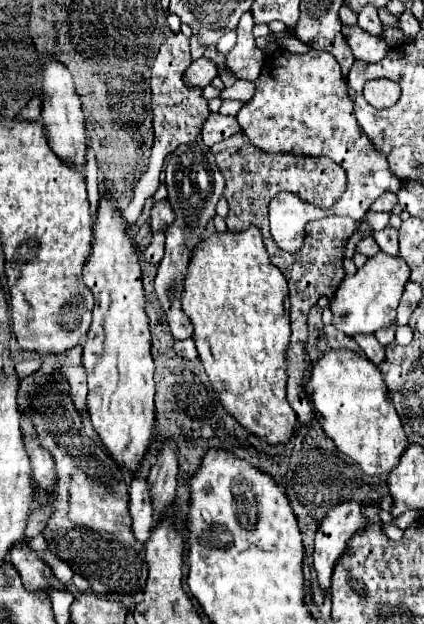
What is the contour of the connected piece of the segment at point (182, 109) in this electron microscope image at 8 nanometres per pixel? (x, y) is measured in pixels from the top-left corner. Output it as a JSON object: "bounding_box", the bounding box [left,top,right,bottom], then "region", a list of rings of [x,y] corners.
{"bounding_box":[122,32,210,226],"region":[[[180,32],[176,36],[170,36],[162,46],[160,52],[152,64],[152,76],[150,76],[150,86],[152,86],[152,112],[154,112],[154,146],[152,146],[152,156],[150,156],[150,164],[146,174],[140,178],[140,182],[134,188],[134,198],[128,204],[126,210],[122,210],[122,220],[132,226],[140,212],[142,206],[146,202],[146,198],[150,198],[158,186],[160,186],[160,172],[164,166],[164,158],[174,152],[180,144],[190,144],[196,140],[196,136],[202,130],[202,124],[206,122],[206,118],[210,116],[208,110],[208,102],[202,98],[202,92],[196,88],[188,88],[184,84],[184,72],[188,70],[192,58],[190,58],[190,46],[188,46],[188,38]]]}

